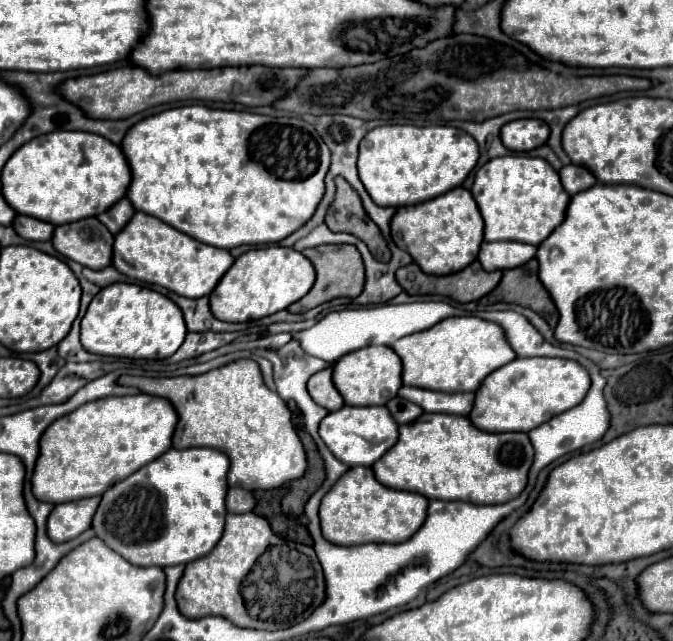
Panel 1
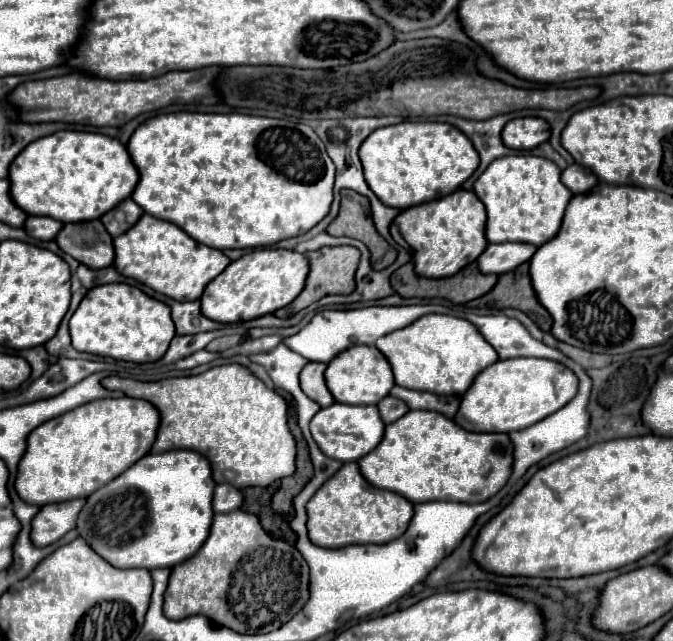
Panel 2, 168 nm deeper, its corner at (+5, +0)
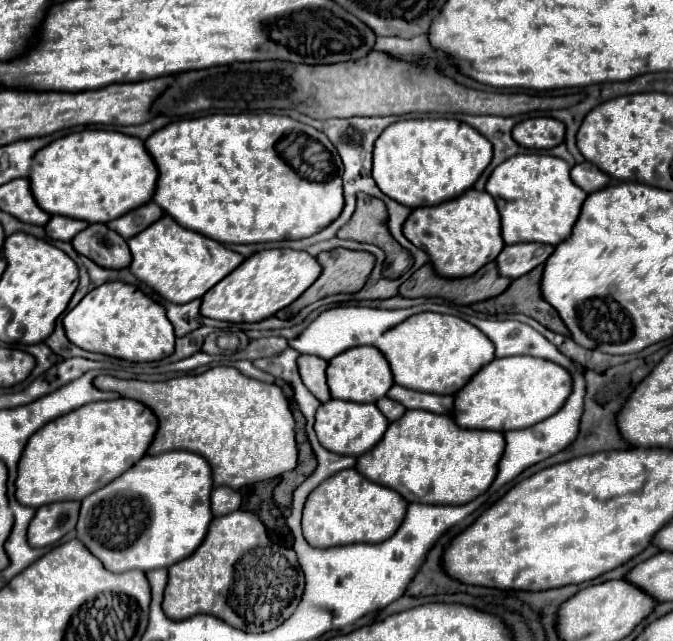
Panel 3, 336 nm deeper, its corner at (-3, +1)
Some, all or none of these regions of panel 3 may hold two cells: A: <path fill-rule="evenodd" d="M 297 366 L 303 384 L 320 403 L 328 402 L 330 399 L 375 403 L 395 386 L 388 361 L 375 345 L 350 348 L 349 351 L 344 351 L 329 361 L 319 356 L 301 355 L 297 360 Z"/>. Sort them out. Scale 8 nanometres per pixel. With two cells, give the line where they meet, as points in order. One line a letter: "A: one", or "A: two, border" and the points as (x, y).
A: two, border (329, 361), (326, 368), (326, 382), (332, 398)

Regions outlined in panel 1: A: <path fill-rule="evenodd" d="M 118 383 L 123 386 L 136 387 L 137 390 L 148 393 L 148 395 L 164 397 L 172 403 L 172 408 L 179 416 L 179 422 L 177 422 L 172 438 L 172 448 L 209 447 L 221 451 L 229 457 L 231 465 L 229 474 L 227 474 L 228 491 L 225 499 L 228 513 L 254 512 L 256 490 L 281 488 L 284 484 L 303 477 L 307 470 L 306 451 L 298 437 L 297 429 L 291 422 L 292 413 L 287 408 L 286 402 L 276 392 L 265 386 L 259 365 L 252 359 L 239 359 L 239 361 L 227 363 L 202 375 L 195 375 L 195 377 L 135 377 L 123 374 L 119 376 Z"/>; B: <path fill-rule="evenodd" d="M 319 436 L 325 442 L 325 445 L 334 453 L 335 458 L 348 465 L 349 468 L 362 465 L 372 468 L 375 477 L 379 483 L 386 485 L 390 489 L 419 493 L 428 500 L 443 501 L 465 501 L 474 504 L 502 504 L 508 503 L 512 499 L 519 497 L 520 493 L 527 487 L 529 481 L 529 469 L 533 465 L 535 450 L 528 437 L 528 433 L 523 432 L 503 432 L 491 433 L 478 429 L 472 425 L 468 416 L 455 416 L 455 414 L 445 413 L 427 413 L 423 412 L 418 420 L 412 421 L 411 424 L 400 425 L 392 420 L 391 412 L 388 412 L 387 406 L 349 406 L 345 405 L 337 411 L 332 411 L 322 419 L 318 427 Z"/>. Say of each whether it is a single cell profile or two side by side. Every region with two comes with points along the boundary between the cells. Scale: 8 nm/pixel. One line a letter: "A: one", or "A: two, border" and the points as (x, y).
A: two, border (228, 488), (230, 486), (241, 486), (254, 493)
B: two, border (399, 426), (398, 439), (372, 467)

